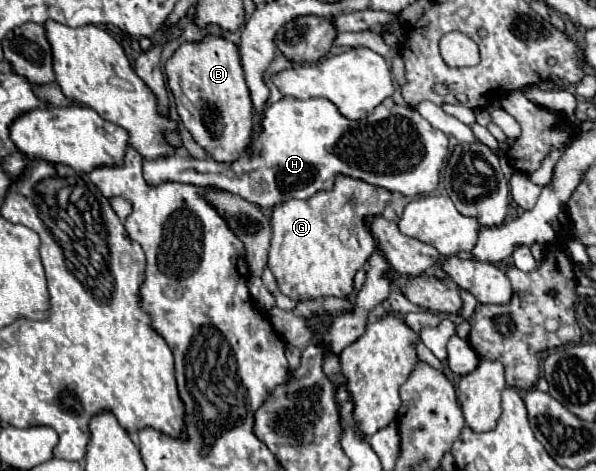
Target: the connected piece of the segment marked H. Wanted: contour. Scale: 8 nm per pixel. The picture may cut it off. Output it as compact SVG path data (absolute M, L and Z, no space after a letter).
M284 98L276 104L270 104L264 110L262 120L262 132L253 140L256 146L254 156L238 158L234 164L222 164L218 160L198 160L188 154L186 148L182 152L174 152L170 156L158 158L158 160L146 160L144 162L144 180L150 186L158 186L164 182L186 182L186 184L198 184L198 186L216 186L222 190L228 190L232 194L242 196L244 200L268 210L274 208L280 202L286 202L290 198L308 200L320 190L334 188L334 180L338 174L364 180L368 184L386 188L388 192L398 192L402 196L418 196L428 194L438 186L440 170L444 166L444 158L448 154L448 138L444 132L430 126L414 108L410 106L392 106L386 108L380 104L374 114L362 118L362 120L346 120L334 104L326 98L308 98L308 100L294 100Z

